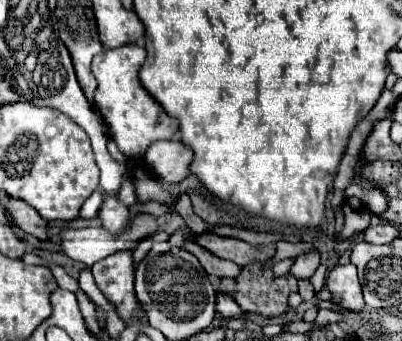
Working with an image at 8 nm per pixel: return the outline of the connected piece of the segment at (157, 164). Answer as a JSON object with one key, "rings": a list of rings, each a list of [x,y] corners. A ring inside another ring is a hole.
{"rings":[[[168,140],[152,144],[146,150],[144,162],[158,180],[166,184],[178,184],[190,174],[188,164],[192,162],[192,156],[194,152],[188,146],[180,144],[178,140]]]}

